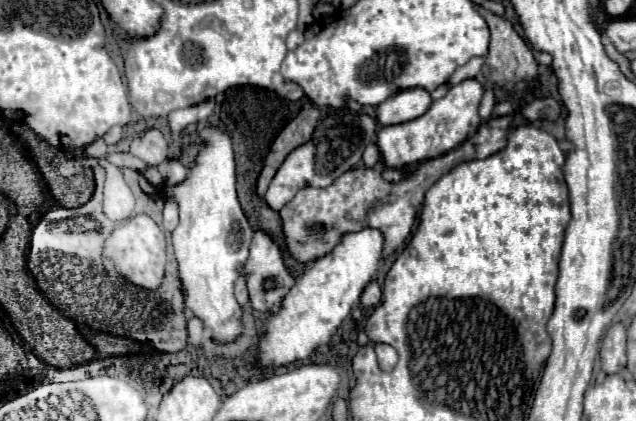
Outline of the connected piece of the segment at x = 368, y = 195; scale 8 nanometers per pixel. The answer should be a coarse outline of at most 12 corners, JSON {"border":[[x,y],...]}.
{"border":[[494,118],[400,182],[352,168],[282,210],[290,254],[312,262],[360,228],[384,254],[410,236],[426,190],[456,164],[504,148]]}

